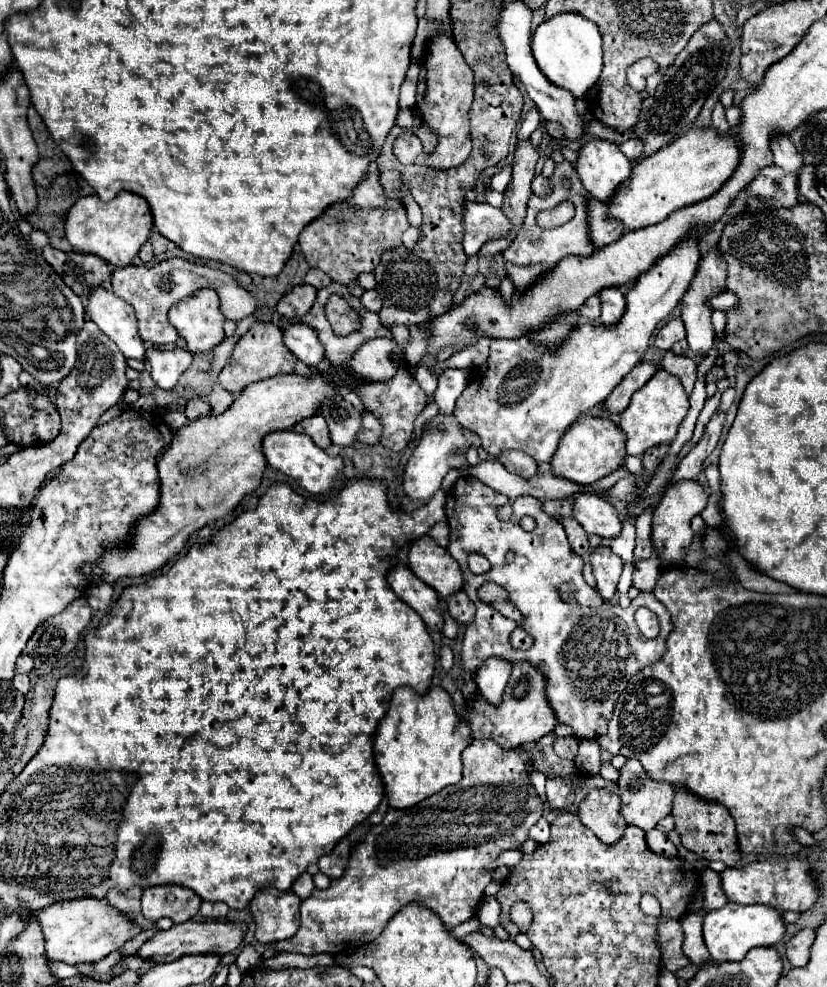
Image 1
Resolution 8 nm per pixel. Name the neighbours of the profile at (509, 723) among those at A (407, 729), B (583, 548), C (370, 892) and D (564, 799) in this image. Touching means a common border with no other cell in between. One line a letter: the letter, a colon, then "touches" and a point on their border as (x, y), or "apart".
A: touches (470, 731)
B: apart
C: touches (494, 742)
D: apart

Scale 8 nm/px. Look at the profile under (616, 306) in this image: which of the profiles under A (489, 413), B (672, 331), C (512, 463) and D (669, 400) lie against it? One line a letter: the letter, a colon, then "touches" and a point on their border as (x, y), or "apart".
A: touches (622, 313)
B: apart
C: apart
D: apart

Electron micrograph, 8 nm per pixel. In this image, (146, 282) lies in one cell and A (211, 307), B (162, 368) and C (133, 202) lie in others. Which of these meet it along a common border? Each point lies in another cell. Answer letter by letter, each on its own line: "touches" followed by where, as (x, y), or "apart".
A: touches (185, 298)
B: touches (164, 347)
C: touches (122, 267)

